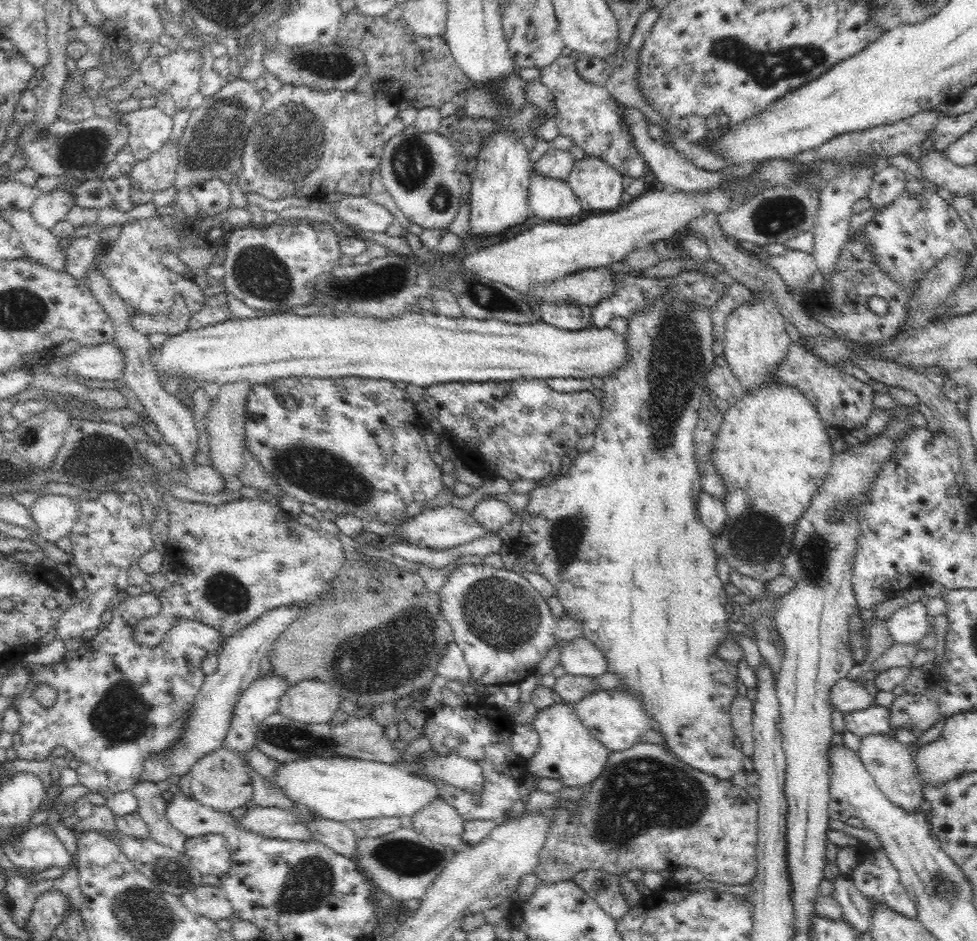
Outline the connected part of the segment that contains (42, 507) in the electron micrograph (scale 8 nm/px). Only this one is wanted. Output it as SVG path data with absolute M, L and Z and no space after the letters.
M44 494L32 502L31 517L39 528L39 534L50 542L68 537L79 517L78 498Z

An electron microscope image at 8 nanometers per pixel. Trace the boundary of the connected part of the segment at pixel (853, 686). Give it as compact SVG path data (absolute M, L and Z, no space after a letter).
M848 677L835 682L830 689L829 699L831 706L839 708L843 713L868 708L874 705L875 700L860 682Z

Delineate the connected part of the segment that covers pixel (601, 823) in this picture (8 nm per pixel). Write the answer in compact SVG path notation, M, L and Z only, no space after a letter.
M640 741L626 750L609 752L602 774L591 782L591 789L584 797L579 799L577 814L572 814L561 807L554 807L554 809L545 811L545 814L552 816L552 828L548 830L548 840L546 840L542 852L540 852L540 864L534 868L534 875L538 877L540 884L556 884L556 882L572 881L574 874L589 869L604 870L619 875L623 872L627 873L634 868L646 873L663 870L673 872L675 869L681 867L692 867L698 869L706 881L729 886L751 884L758 872L758 863L756 863L756 850L758 850L758 809L758 801L753 799L746 790L740 788L731 780L724 780L713 774L708 774L688 766L685 762L678 760L678 757L665 744Z

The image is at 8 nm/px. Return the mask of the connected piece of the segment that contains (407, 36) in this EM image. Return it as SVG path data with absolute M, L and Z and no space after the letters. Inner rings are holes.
M354 9L348 16L341 18L337 43L344 47L359 48L363 52L367 75L356 85L355 90L368 96L374 97L376 92L398 96L402 88L408 88L408 96L404 96L402 101L410 107L441 108L458 92L469 87L468 77L456 64L443 37L422 37L401 20L389 23L382 16L363 16ZM416 92L420 92L420 98Z

